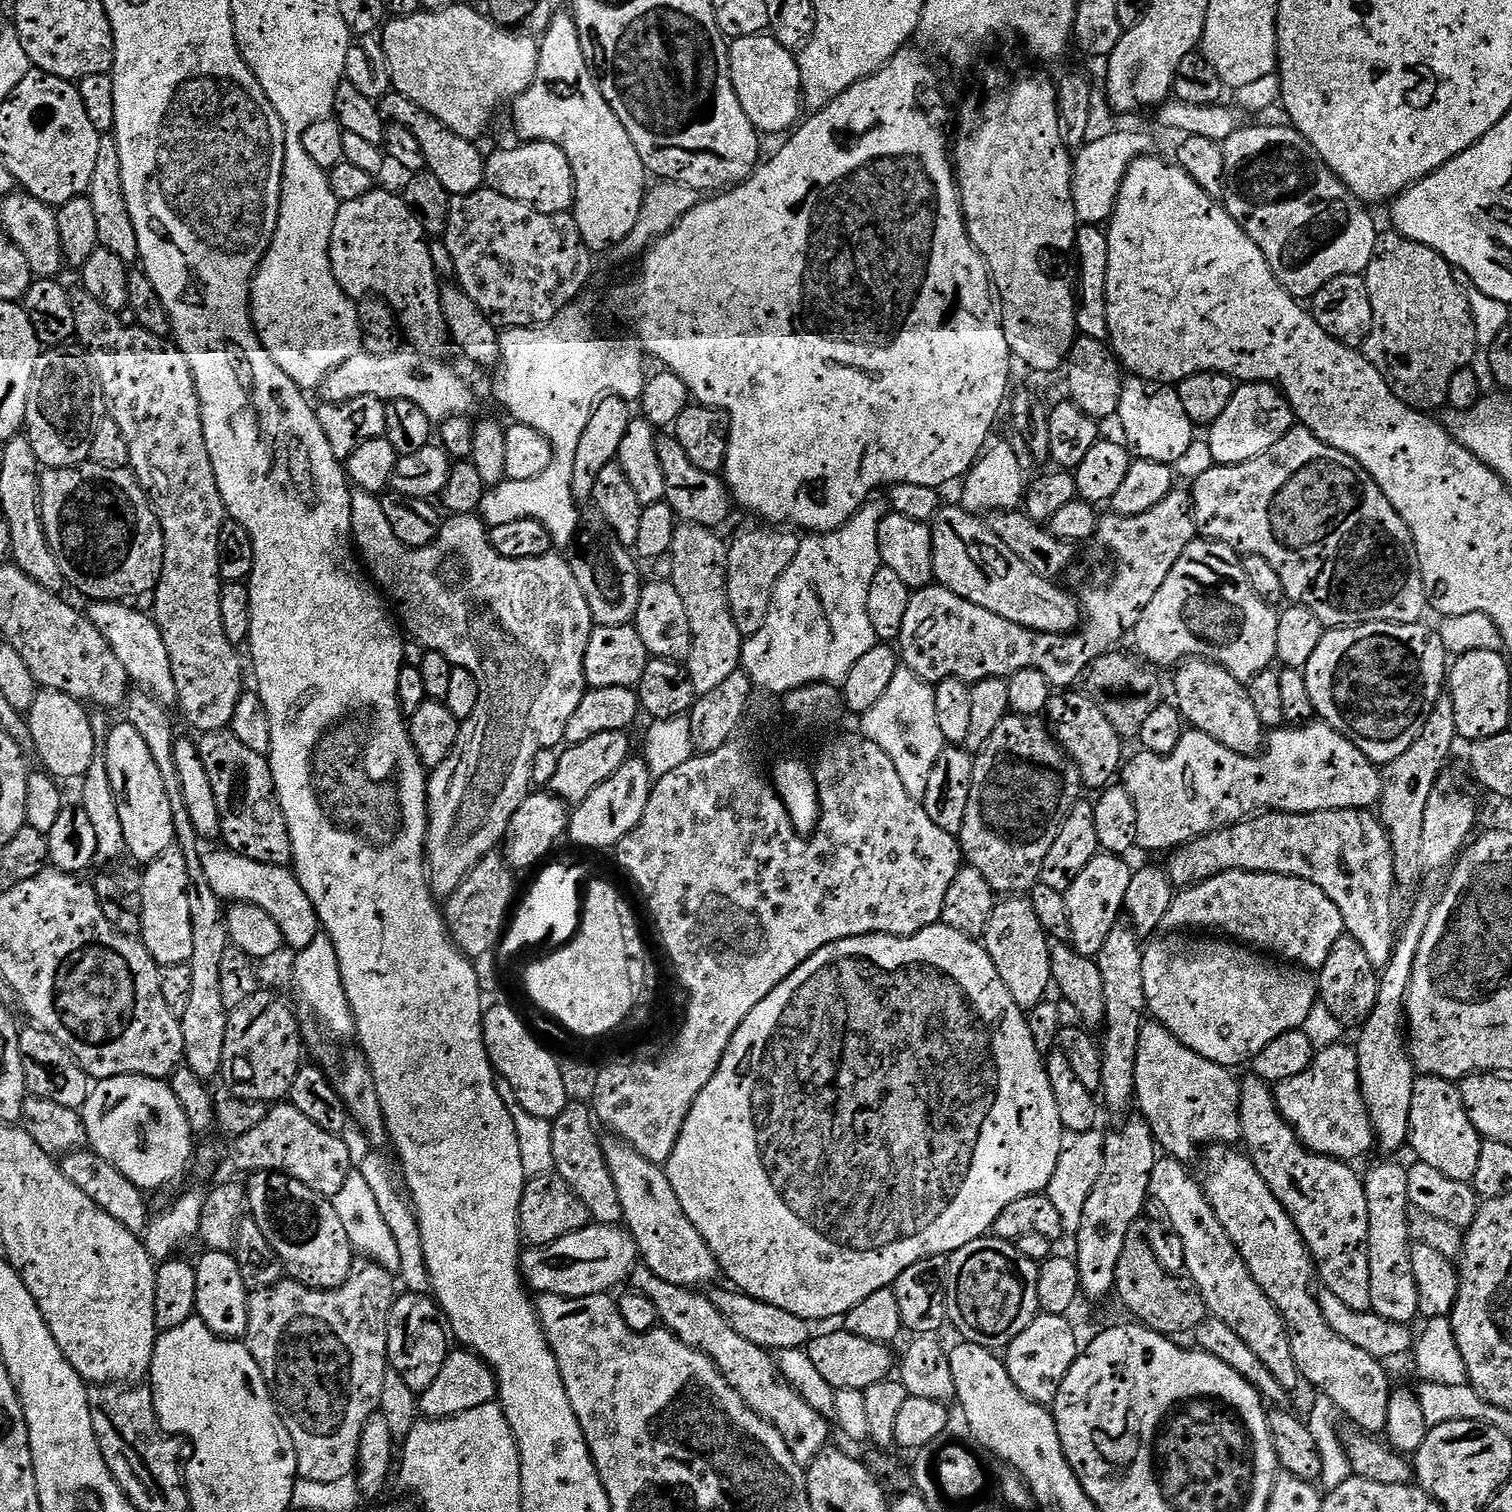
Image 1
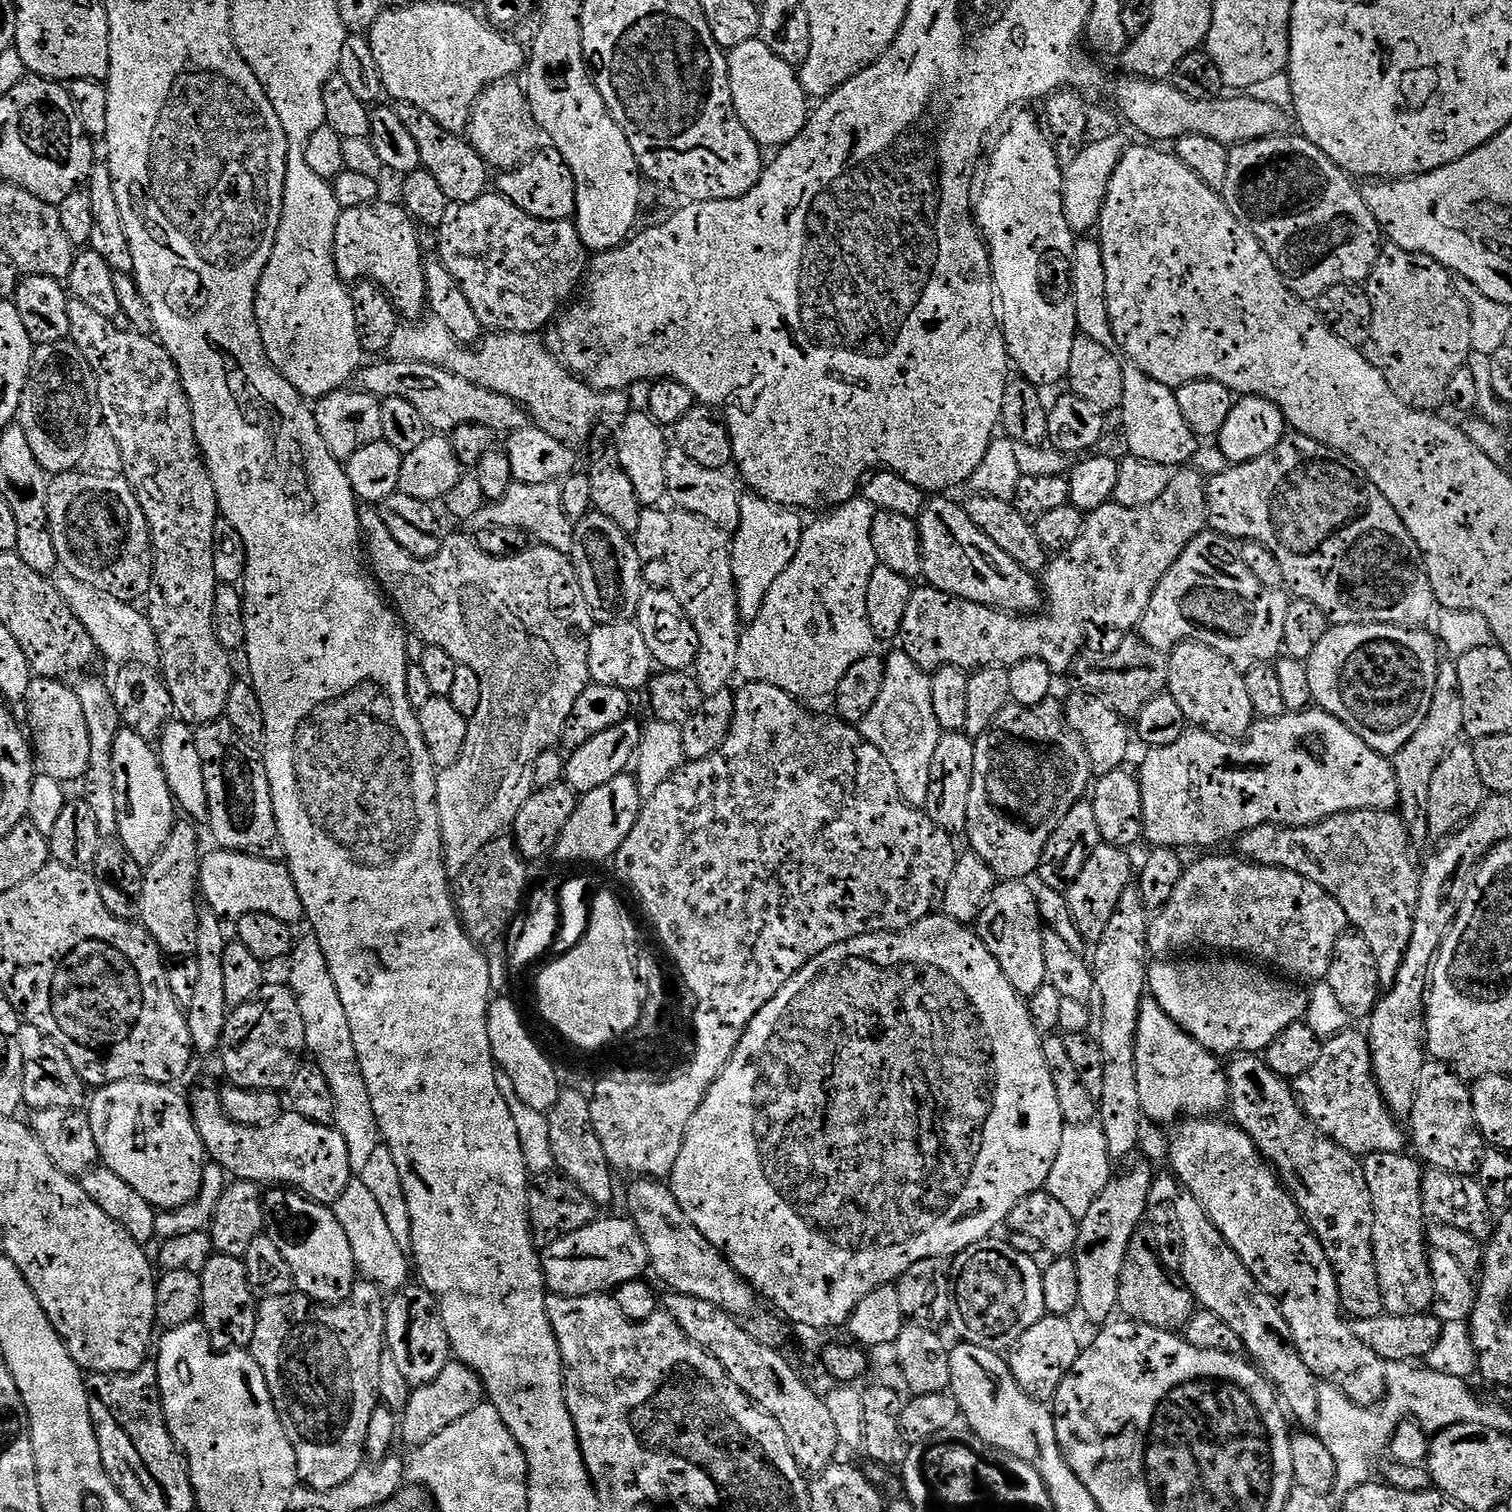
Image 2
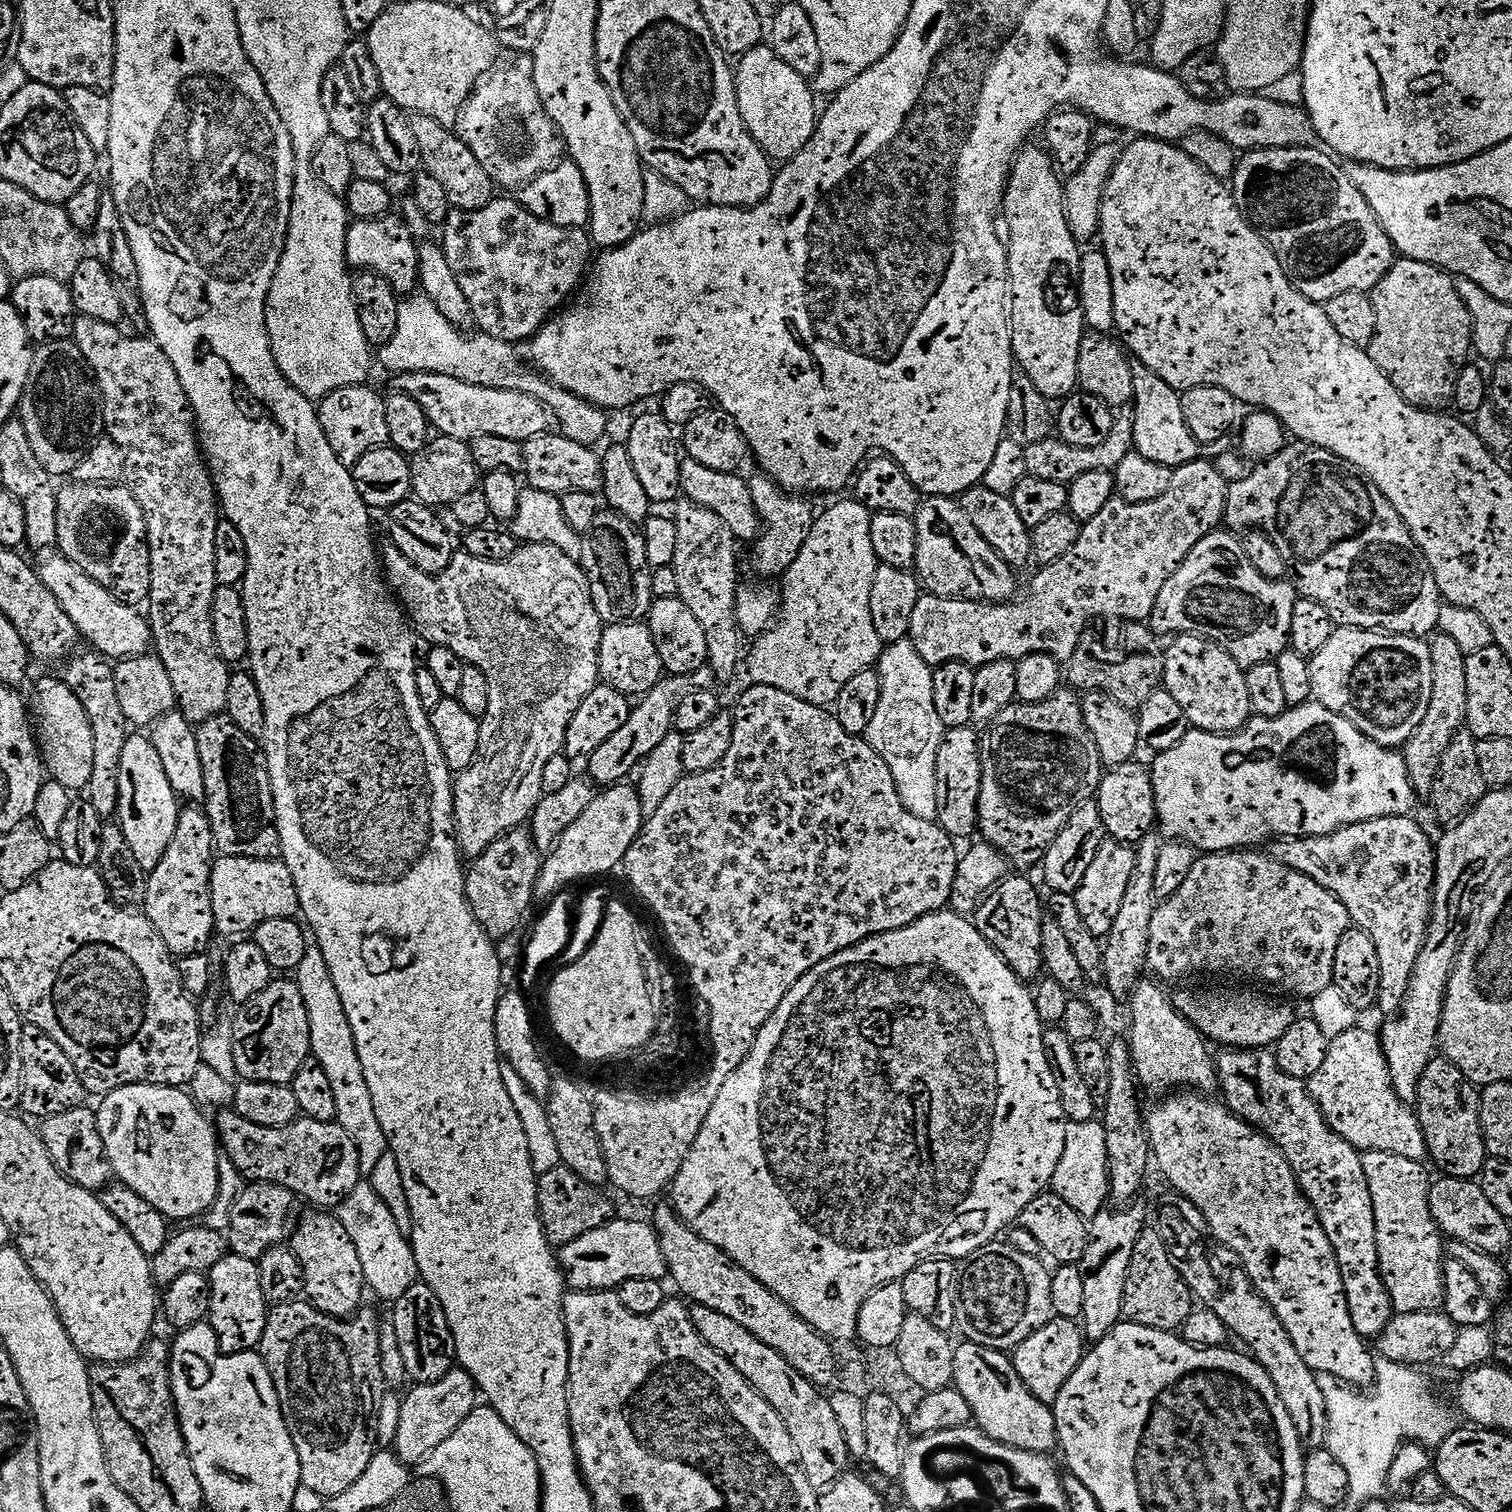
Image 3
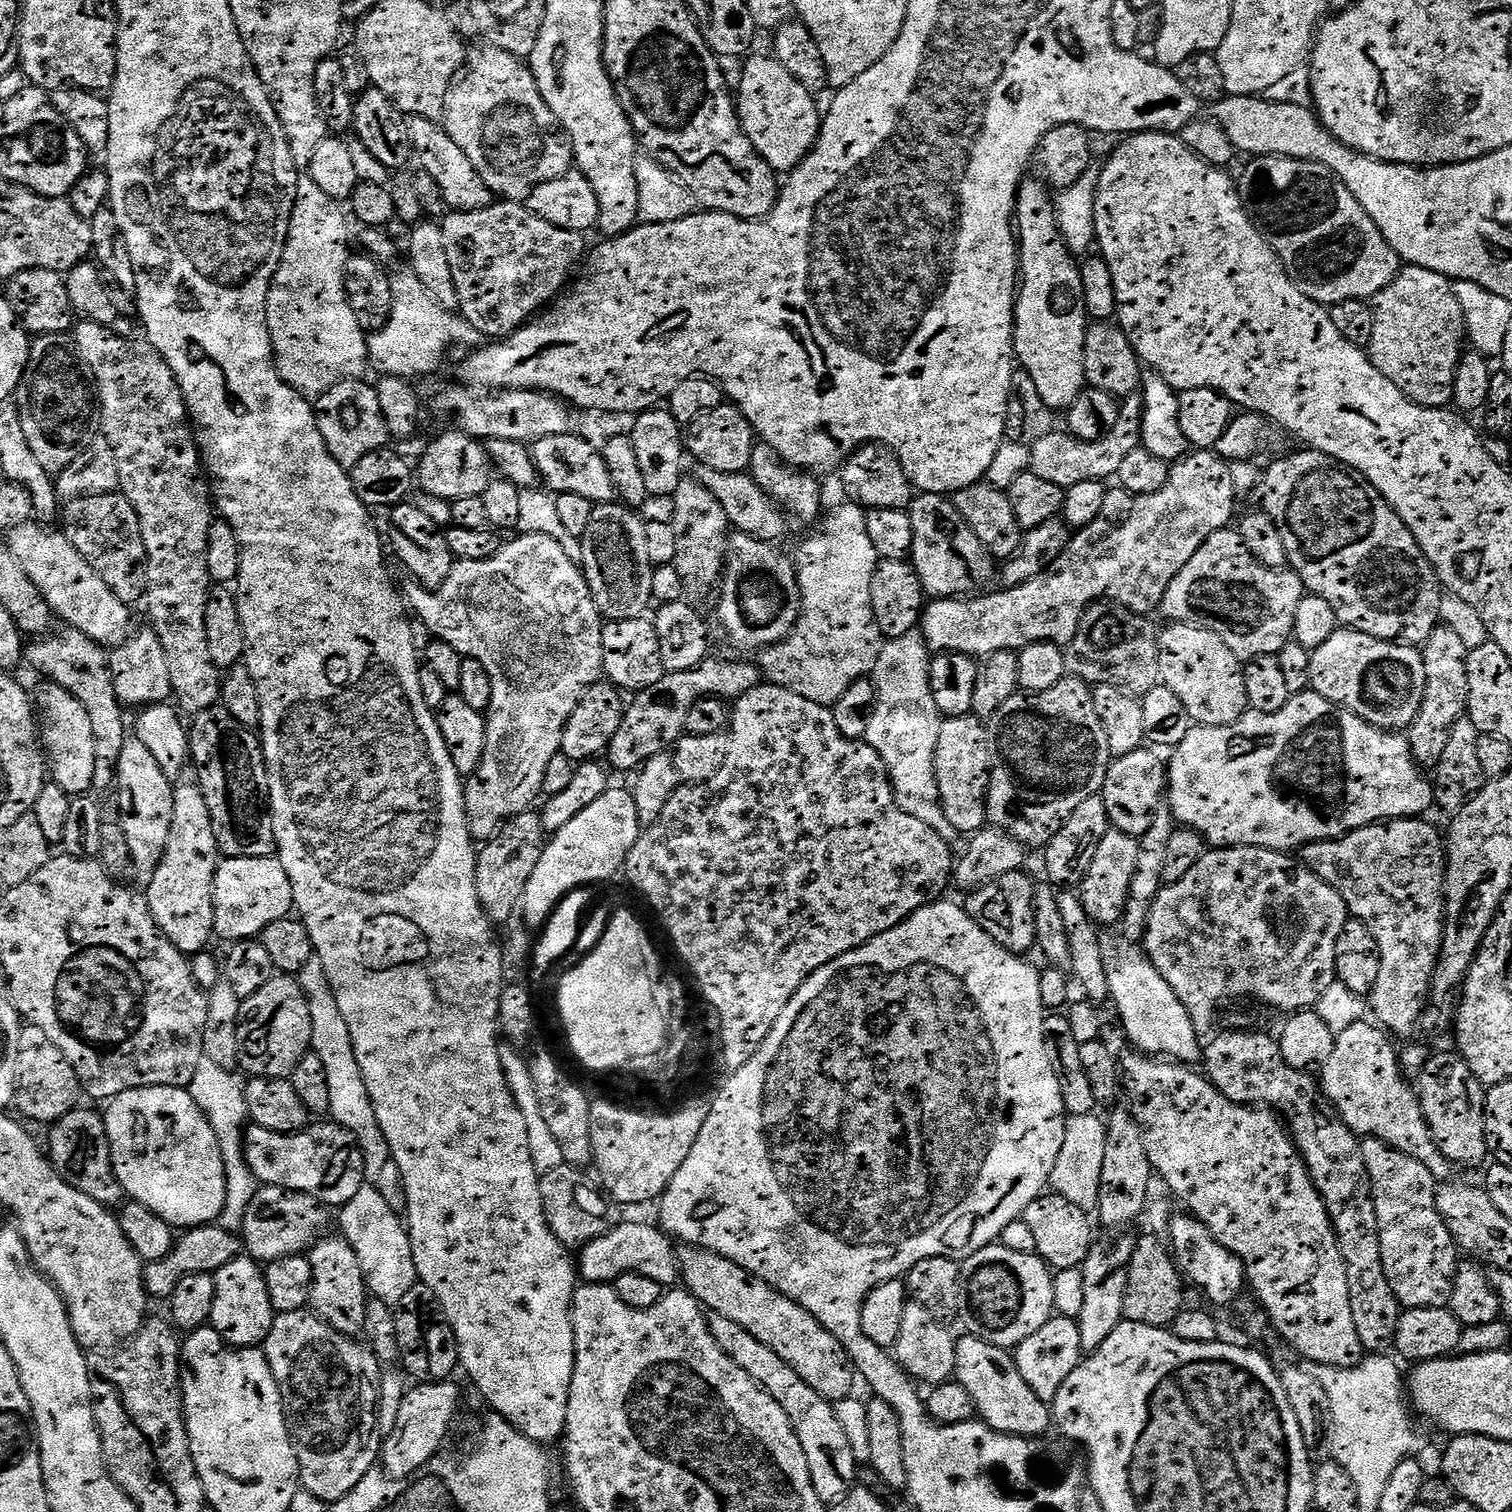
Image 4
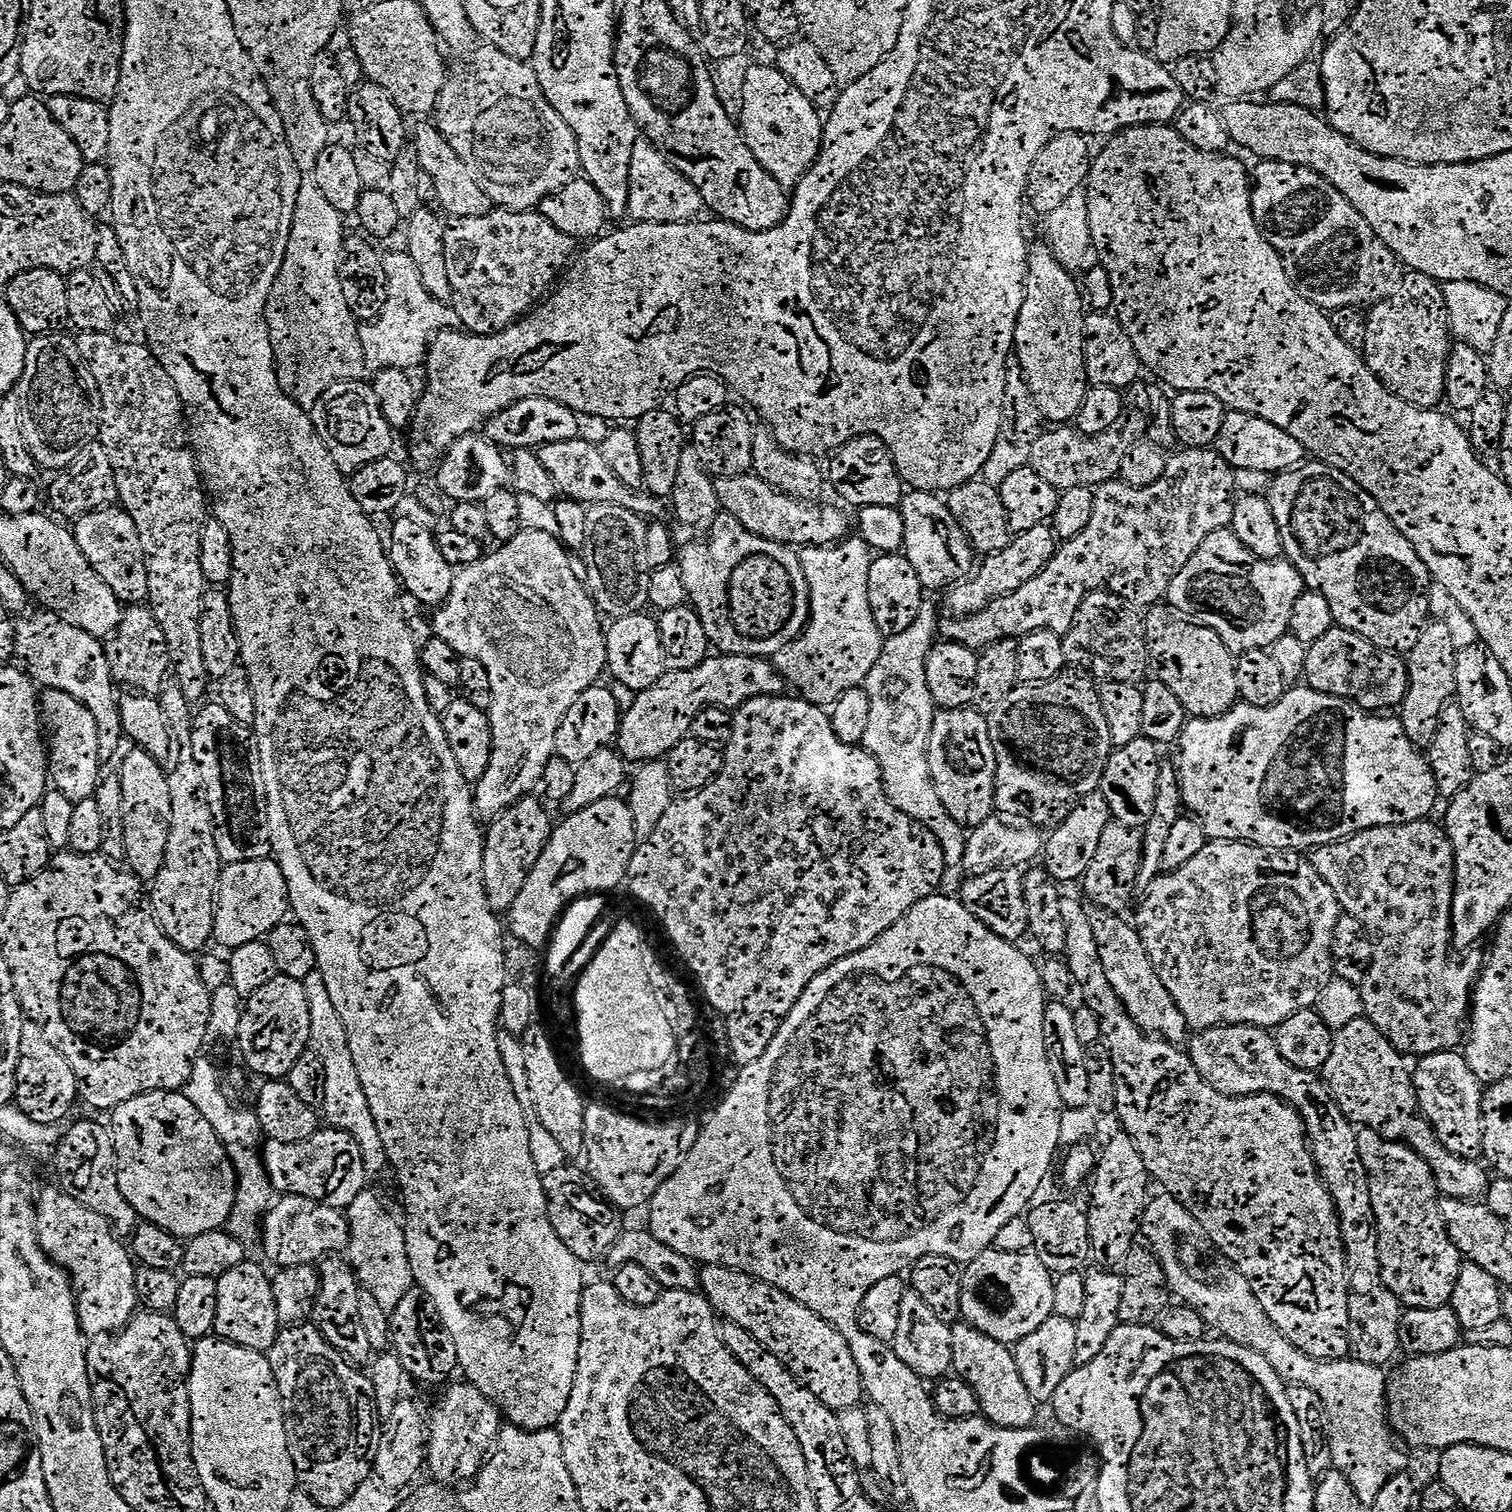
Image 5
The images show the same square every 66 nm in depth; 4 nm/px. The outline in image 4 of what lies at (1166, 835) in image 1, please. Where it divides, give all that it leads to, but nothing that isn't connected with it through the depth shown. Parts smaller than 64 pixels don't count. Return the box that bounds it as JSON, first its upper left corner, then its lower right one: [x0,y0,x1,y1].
[1166,691,1434,852]

